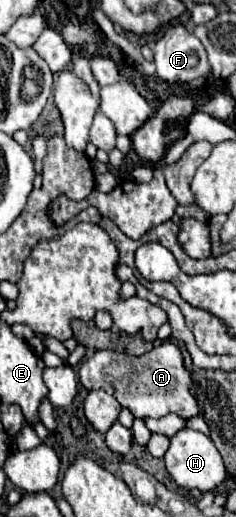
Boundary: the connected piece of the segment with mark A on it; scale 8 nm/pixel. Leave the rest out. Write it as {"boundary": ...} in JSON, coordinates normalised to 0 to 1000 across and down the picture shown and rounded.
{"boundary":[[[703,656],[602,691],[559,691],[492,679],[407,679],[339,710],[339,741],[373,756],[432,752],[500,772],[500,779],[568,799],[568,807],[695,807],[746,799],[763,807],[847,803],[839,779],[805,760],[814,725],[780,706],[771,675]]]}

